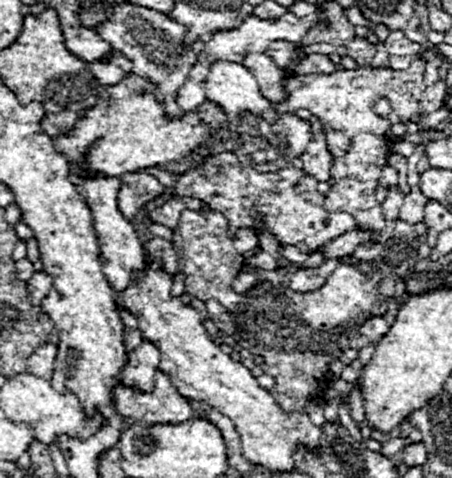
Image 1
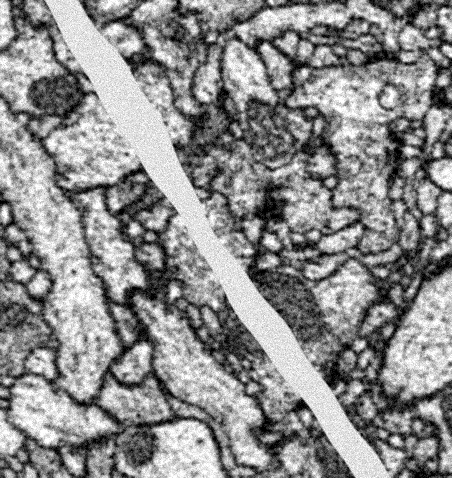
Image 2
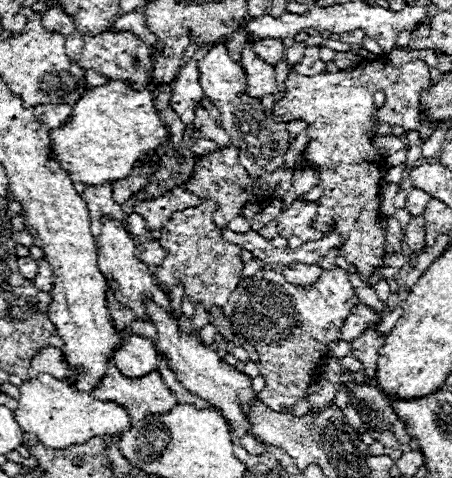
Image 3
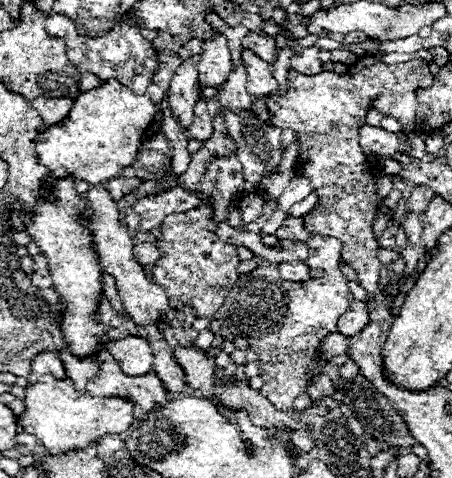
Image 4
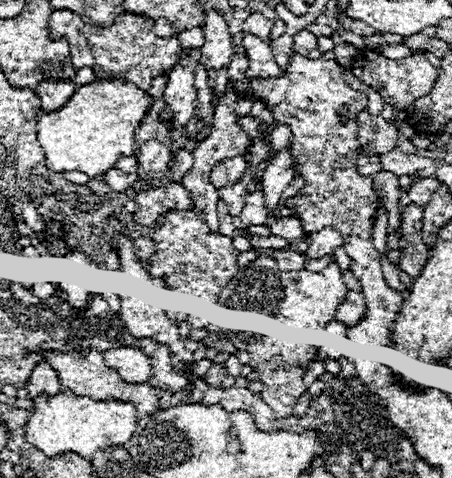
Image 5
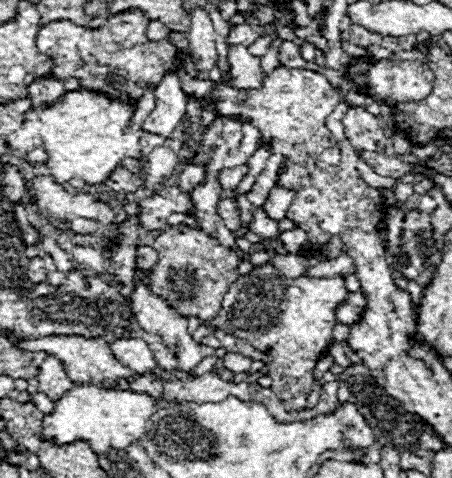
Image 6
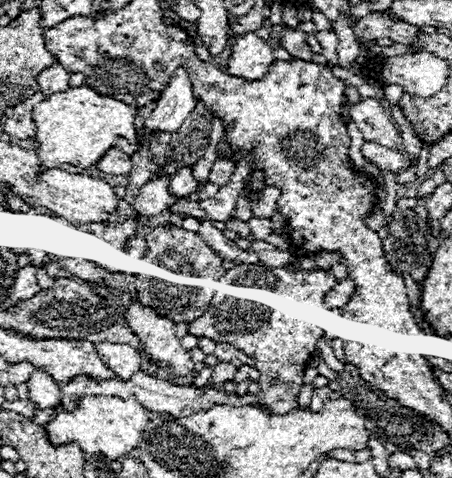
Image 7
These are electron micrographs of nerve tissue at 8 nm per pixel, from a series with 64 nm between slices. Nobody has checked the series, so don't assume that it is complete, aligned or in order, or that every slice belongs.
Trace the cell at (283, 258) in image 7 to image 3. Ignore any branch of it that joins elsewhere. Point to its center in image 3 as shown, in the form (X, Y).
(304, 275)

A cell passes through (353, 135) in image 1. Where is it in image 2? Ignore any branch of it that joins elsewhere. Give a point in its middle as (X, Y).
(358, 130)

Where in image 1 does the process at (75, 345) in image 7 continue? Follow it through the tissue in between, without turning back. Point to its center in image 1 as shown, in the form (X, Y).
(164, 406)

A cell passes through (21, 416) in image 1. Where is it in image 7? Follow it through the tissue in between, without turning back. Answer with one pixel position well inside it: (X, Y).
(111, 427)

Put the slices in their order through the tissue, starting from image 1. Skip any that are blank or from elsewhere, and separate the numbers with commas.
1, 2, 3, 4, 5, 6, 7

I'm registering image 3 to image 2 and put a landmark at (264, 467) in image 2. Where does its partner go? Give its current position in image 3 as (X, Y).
(272, 462)

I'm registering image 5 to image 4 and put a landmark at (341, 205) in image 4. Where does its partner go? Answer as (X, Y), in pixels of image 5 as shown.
(342, 200)

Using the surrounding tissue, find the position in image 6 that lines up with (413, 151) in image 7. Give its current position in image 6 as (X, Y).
(403, 157)

